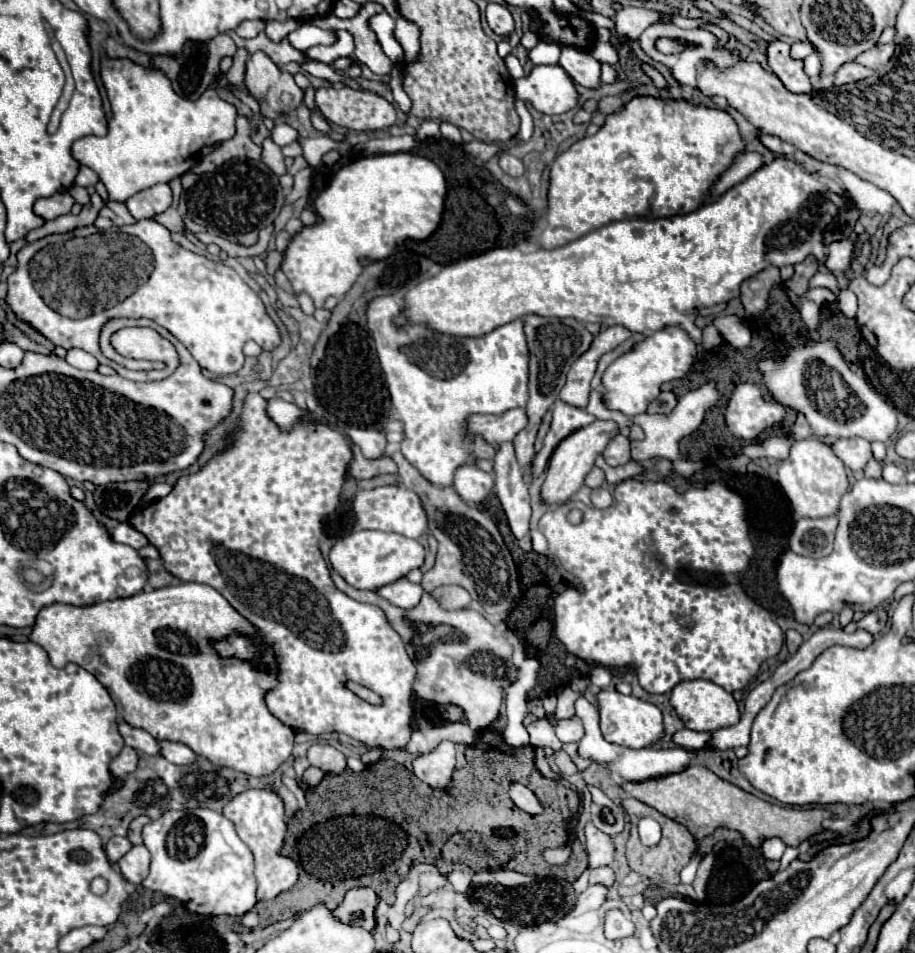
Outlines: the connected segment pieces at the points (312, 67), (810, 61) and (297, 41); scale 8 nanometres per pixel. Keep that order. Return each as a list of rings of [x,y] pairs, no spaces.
[[[307,60],[307,62],[301,62],[301,68],[303,68],[305,72],[309,72],[311,76],[323,78],[323,80],[327,80],[327,82],[331,82],[331,84],[335,84],[335,82],[343,82],[343,84],[349,84],[349,86],[353,86],[353,88],[359,88],[359,84],[355,84],[355,82],[347,82],[343,76],[335,74],[333,68],[327,66],[327,64],[321,64],[321,62],[315,62],[315,60]]]
[[[817,52],[809,54],[803,62],[805,62],[805,72],[807,72],[809,76],[817,76],[817,74],[821,72],[821,60],[819,60],[819,54],[817,54]]]
[[[305,22],[295,32],[289,34],[289,42],[299,50],[309,50],[311,46],[317,44],[333,44],[333,32]]]

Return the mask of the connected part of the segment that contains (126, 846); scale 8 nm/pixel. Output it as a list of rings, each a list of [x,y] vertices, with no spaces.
[[[113,836],[113,838],[107,842],[107,846],[105,846],[105,852],[107,852],[109,862],[117,862],[125,852],[131,850],[131,846],[133,846],[133,844],[131,844],[127,838],[123,838],[123,836]]]

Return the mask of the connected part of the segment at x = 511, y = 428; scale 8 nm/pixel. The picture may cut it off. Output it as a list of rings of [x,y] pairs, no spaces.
[[[511,408],[497,416],[475,414],[469,418],[469,434],[481,434],[485,440],[501,444],[513,440],[525,428],[527,420],[525,408]]]

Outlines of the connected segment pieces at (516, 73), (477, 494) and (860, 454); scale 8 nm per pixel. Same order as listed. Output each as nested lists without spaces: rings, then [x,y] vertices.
[[[507,56],[507,58],[505,58],[505,64],[507,64],[509,74],[511,74],[515,80],[517,80],[517,78],[523,78],[523,66],[521,66],[521,62],[519,62],[517,56]]]
[[[461,466],[455,472],[453,488],[461,496],[461,500],[469,504],[483,504],[493,492],[493,486],[495,486],[493,476],[477,466]]]
[[[841,438],[833,442],[833,450],[851,470],[863,470],[865,464],[873,458],[871,442],[867,442],[865,438]]]

